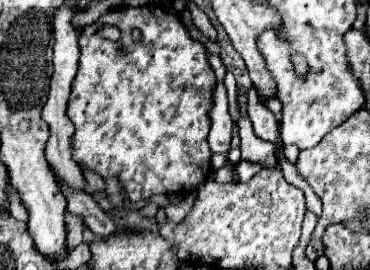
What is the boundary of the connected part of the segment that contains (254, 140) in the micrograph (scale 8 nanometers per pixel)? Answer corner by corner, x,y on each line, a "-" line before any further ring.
242,94
236,96
238,108
240,108
240,118
236,122
238,126
238,136
240,136
240,152
242,152
242,160
250,160
250,162
260,162
264,168
274,168
276,166
276,158
274,158
274,144
272,142
264,142
260,140
254,132
252,132
252,122
248,120
246,114
246,98

